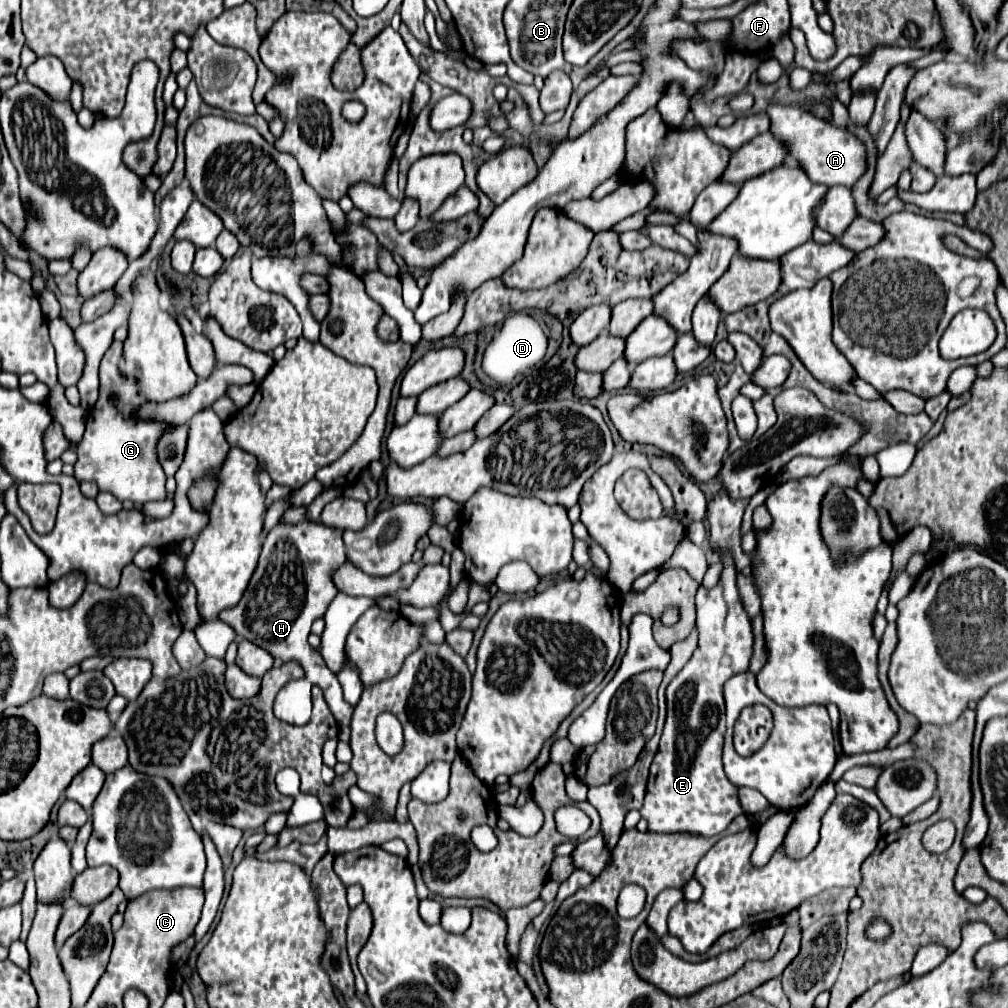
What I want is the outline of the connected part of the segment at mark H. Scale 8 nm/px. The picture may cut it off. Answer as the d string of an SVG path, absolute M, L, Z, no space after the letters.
M300 522L300 524L290 524L290 526L274 526L270 530L270 534L266 536L264 544L262 544L262 554L260 554L260 562L256 566L256 572L242 596L242 600L238 602L238 606L222 610L220 612L220 620L230 624L234 628L234 632L246 640L250 640L252 644L268 650L268 654L272 654L274 658L282 660L282 662L298 662L304 672L310 676L310 682L320 686L324 692L324 698L334 714L334 718L338 720L340 726L350 726L350 718L352 718L352 706L348 706L342 698L342 688L336 680L336 674L328 670L328 666L324 664L322 656L318 654L318 650L314 650L308 644L308 634L310 634L310 626L316 618L322 618L328 604L332 602L332 598L338 594L334 582L332 582L332 574L334 570L338 570L338 566L346 560L346 550L344 550L344 542L342 542L342 530L336 528L328 528L324 524L316 524L316 522Z

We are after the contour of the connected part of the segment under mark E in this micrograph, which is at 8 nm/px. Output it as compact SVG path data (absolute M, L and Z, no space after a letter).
M724 554L724 566L720 582L710 590L700 588L696 594L698 648L666 688L670 722L664 724L660 748L650 766L644 806L640 810L652 832L694 832L700 836L716 836L726 830L732 818L744 812L736 798L736 786L728 782L722 768L722 684L730 676L748 670L752 626L742 608L736 588L736 570L728 554Z

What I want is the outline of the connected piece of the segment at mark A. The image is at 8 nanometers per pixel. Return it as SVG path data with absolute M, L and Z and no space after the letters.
M770 104L768 116L772 118L770 132L788 150L786 164L800 166L812 182L824 184L824 186L842 184L842 186L850 188L852 182L856 182L856 178L860 178L860 174L864 174L866 150L864 150L862 142L848 130L836 128L834 124L816 118L814 114L808 114L806 110L802 110L798 106L792 108L792 106L782 106L782 104Z

